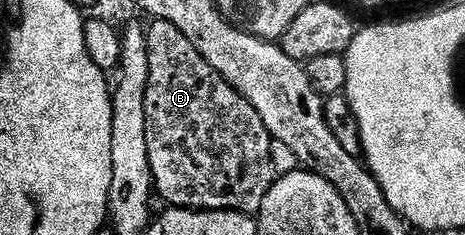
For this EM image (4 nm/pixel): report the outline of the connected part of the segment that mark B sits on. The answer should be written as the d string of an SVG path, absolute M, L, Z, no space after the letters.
M153 20L148 23L147 56L149 57L149 83L147 84L147 96L145 97L147 156L153 173L153 184L159 198L169 202L165 204L170 207L183 210L237 210L240 214L256 215L261 209L267 192L273 187L275 181L275 171L271 160L271 148L274 141L269 137L259 112L255 112L255 108L251 108L248 100L227 79L219 76L219 72L215 72L215 68L211 68L211 64L207 64L207 60L203 60L203 56L195 48L195 44L191 44L191 40L187 40L187 36L183 36L183 32L179 32L179 28L175 28L175 24L160 20Z

